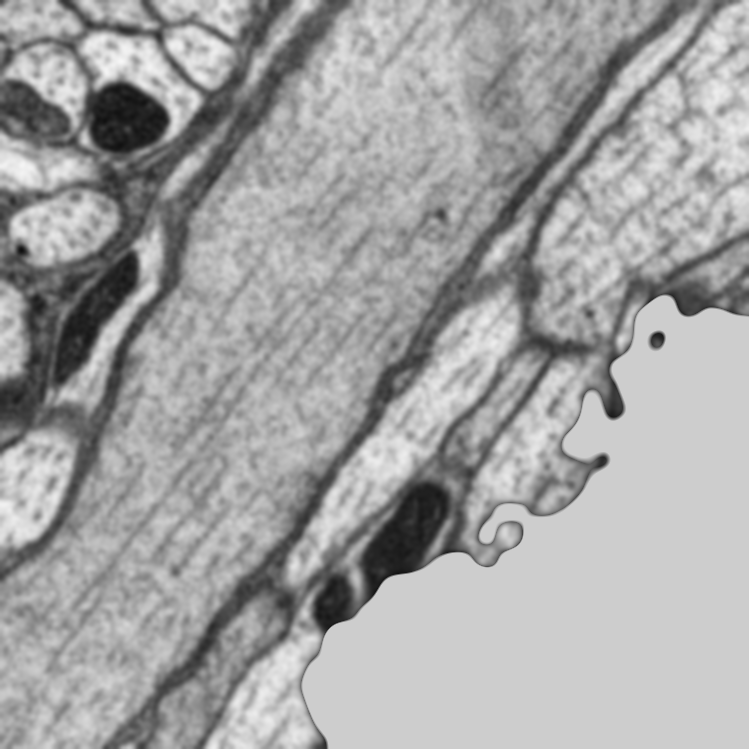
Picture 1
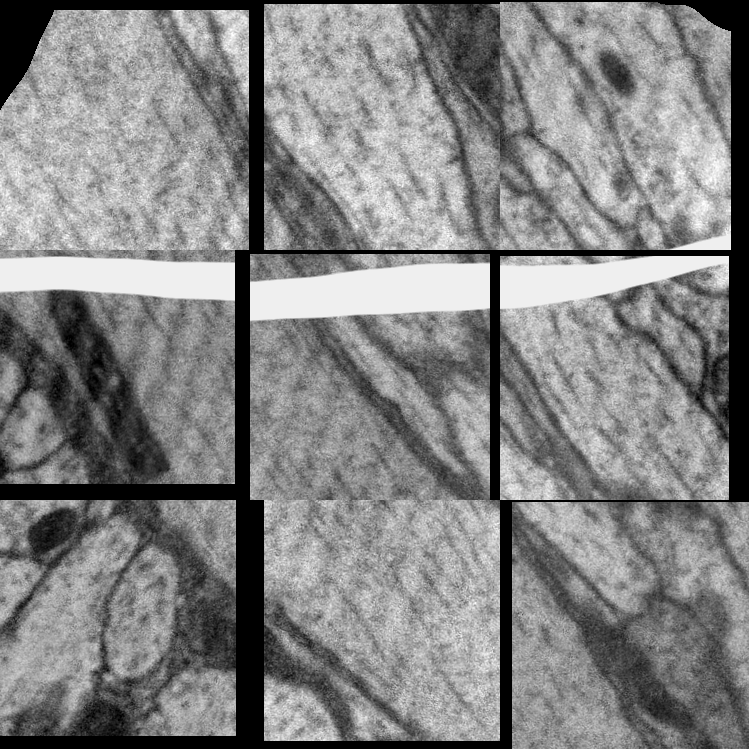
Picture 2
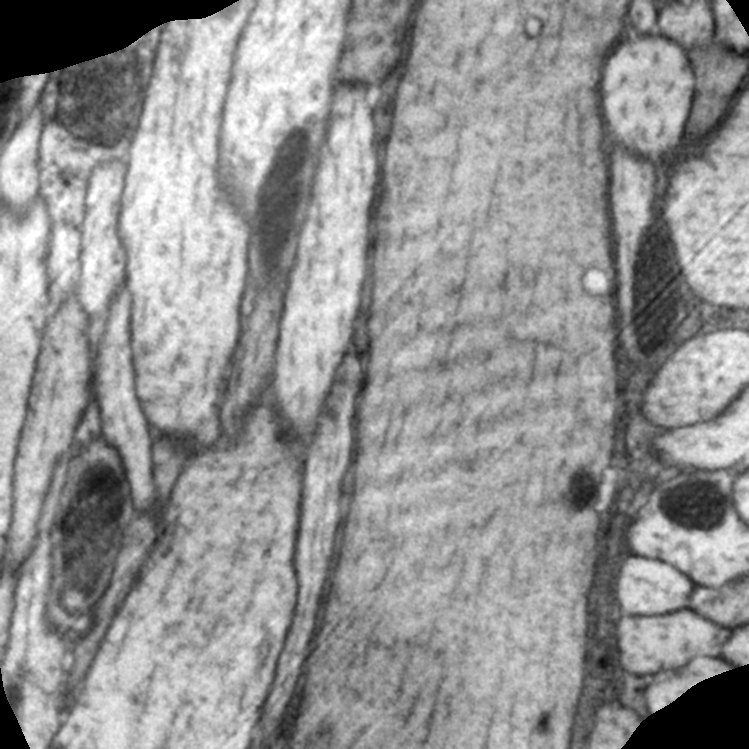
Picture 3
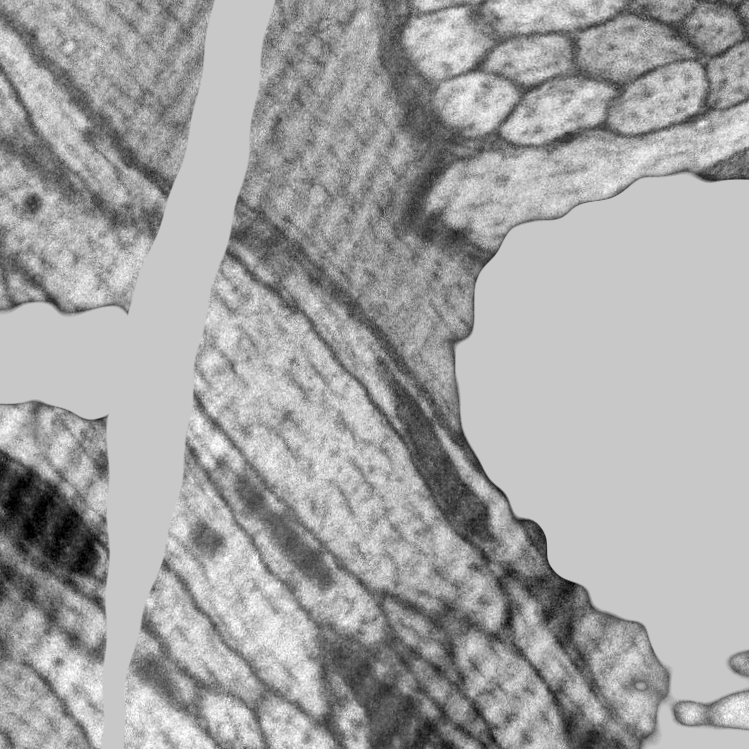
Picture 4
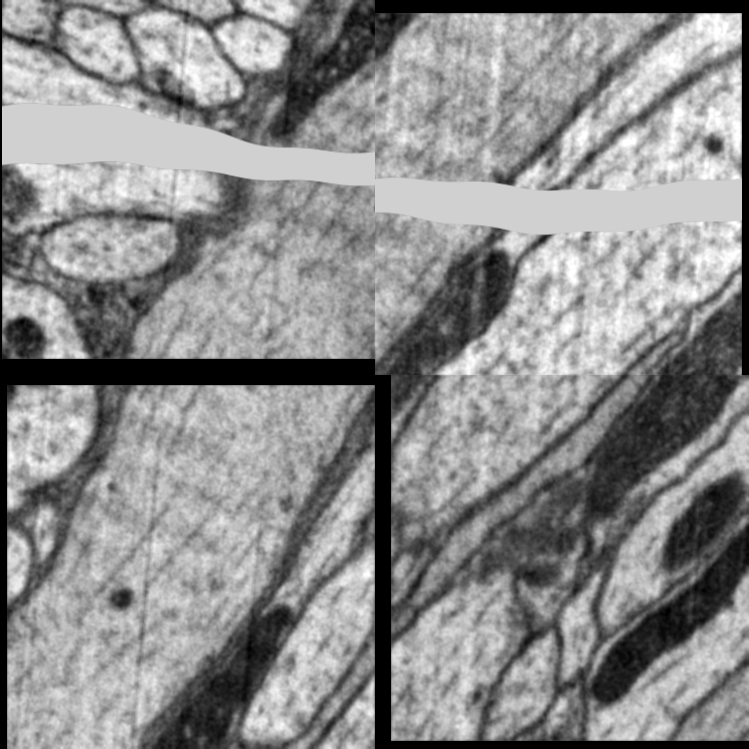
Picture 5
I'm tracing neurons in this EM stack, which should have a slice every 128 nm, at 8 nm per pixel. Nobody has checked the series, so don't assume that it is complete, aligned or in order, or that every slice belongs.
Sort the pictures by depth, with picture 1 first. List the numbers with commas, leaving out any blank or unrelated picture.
1, 3, 2, 5, 4

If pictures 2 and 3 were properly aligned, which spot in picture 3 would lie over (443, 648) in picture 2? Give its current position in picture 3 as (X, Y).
(522, 153)

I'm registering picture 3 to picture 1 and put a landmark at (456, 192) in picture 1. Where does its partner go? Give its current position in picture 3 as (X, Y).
(379, 574)

